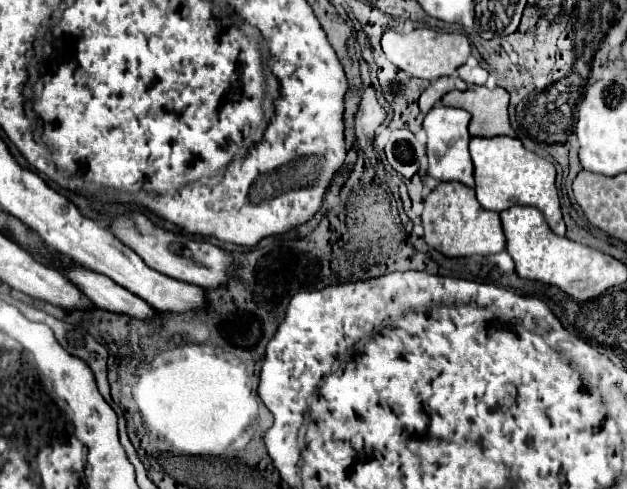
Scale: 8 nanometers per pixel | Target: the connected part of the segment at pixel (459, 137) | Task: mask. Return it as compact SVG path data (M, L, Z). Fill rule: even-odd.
M434 106L424 118L424 130L428 134L428 174L436 180L456 180L466 186L474 186L474 164L468 152L468 122L470 114L460 108Z

